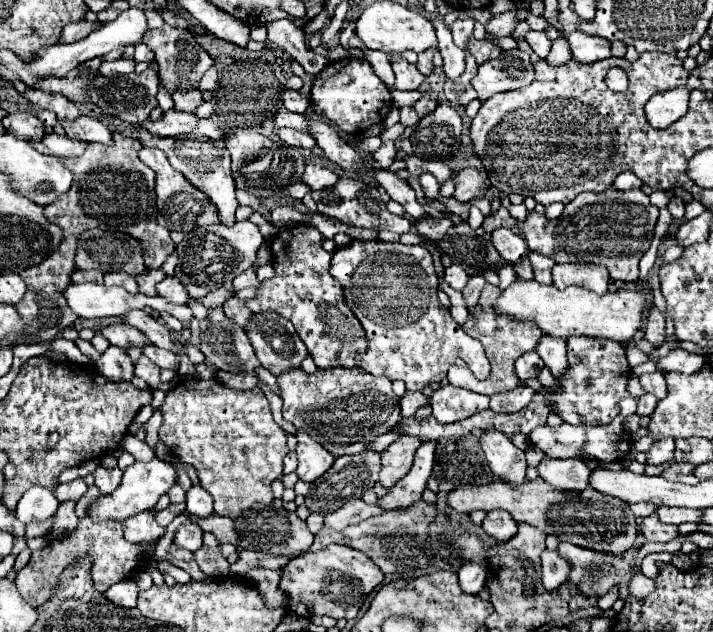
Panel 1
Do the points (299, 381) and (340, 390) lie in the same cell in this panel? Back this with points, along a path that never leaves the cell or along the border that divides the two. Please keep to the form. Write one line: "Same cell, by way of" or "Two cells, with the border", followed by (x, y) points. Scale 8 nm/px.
Same cell, by way of (317, 394)

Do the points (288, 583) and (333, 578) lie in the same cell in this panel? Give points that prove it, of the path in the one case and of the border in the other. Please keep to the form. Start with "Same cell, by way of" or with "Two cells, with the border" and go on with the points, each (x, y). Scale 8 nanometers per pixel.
Same cell, by way of (300, 583)

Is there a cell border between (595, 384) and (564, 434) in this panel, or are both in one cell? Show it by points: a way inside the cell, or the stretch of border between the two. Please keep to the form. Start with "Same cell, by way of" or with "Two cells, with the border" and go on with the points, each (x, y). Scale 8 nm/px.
Two cells, with the border (564, 421), (569, 422), (574, 426), (583, 427), (594, 427), (597, 425), (609, 424), (620, 413), (620, 400), (627, 398), (629, 395)

